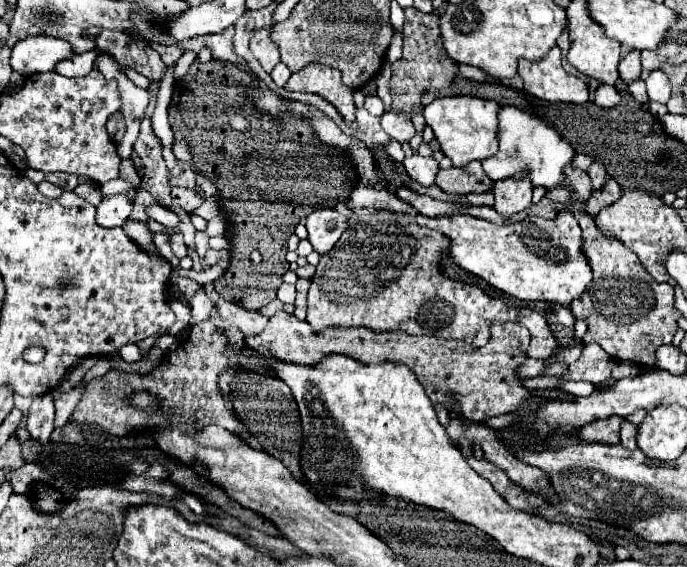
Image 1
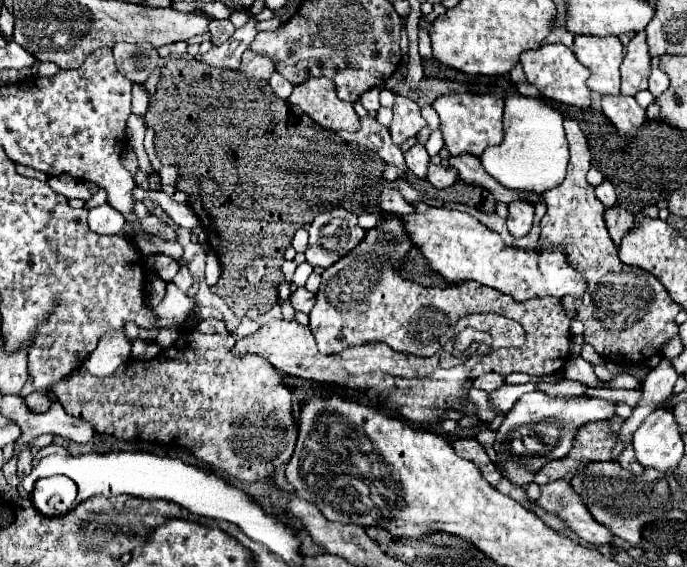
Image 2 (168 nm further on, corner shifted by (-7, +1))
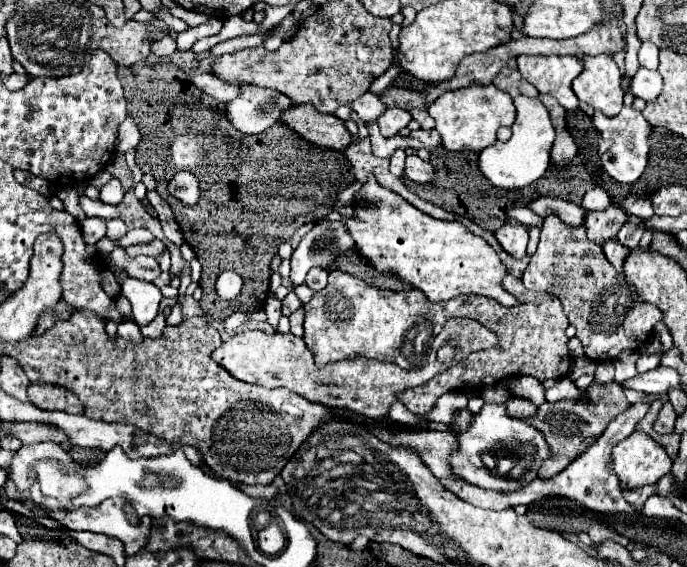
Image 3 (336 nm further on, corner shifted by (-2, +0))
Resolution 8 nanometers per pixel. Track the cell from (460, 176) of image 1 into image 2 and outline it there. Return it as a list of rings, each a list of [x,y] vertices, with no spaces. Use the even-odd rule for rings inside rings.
[[[430,163],[430,167],[428,167],[428,181],[430,181],[436,189],[452,187],[458,179],[460,179],[460,175],[456,173],[454,167],[448,167],[448,165],[432,165],[432,163]]]

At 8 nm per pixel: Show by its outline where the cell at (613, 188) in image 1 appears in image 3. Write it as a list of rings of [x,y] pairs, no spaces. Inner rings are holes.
[[[611,240],[611,242],[607,242],[605,246],[603,246],[603,254],[607,256],[607,260],[613,264],[613,268],[615,270],[623,270],[623,262],[625,262],[625,258],[627,258],[627,254],[629,254],[631,250],[627,248],[627,246],[623,246],[623,244],[619,244],[617,240]]]

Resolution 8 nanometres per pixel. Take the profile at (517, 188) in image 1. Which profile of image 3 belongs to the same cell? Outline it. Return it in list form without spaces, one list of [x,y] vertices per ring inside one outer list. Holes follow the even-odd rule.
[[[505,224],[495,232],[497,242],[501,248],[511,254],[513,258],[523,258],[525,256],[525,246],[527,246],[527,228],[521,224]]]

